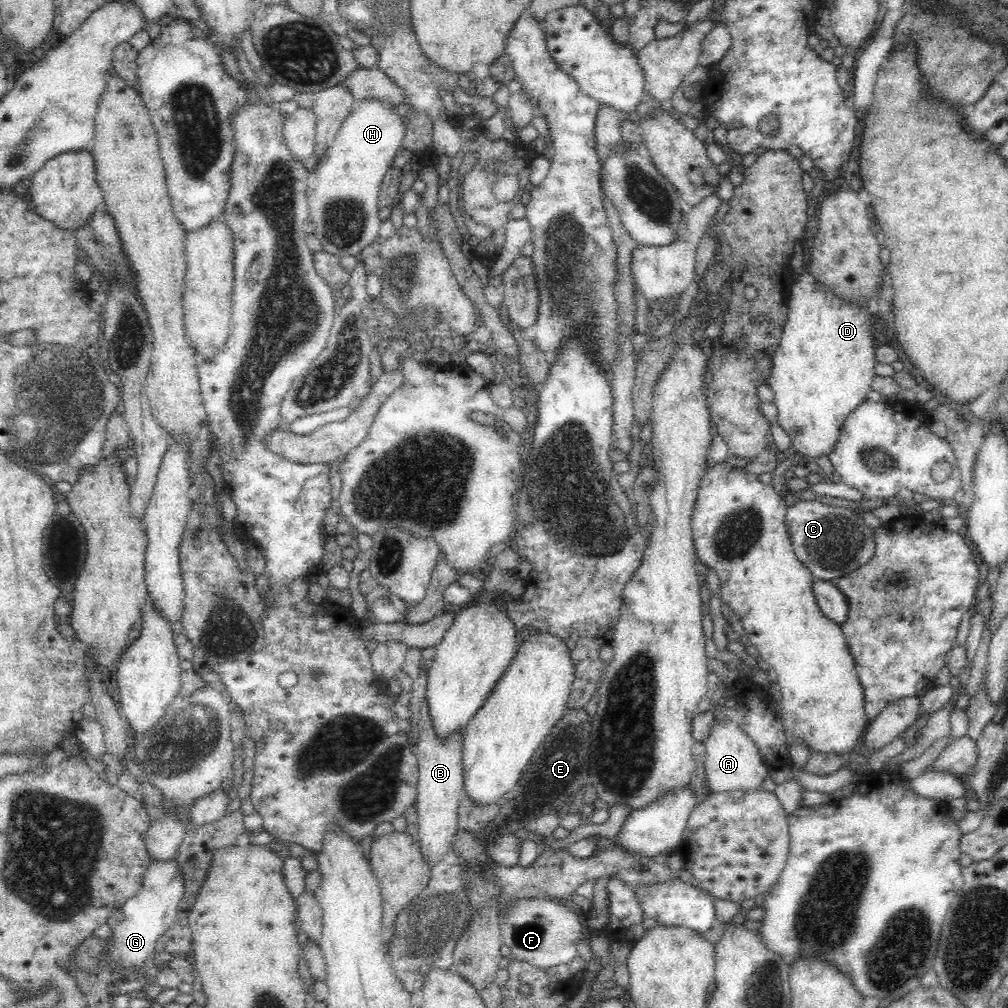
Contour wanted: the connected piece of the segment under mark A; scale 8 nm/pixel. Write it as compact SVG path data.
M720 721L714 723L710 736L703 742L706 752L704 755L704 776L705 776L705 790L708 794L716 794L728 791L757 791L762 789L762 784L768 777L766 765L764 765L763 758L760 756L760 751L756 744L744 733L742 729L732 721Z

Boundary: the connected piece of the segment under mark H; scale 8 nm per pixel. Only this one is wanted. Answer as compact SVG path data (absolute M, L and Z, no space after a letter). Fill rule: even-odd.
M368 99L358 102L352 114L338 129L334 142L326 154L316 163L309 172L307 182L307 203L309 204L310 226L316 238L320 241L322 251L336 256L340 260L344 256L356 256L369 247L379 236L380 219L378 219L378 198L380 186L396 151L401 148L404 138L404 126L395 110L394 105L372 101Z

